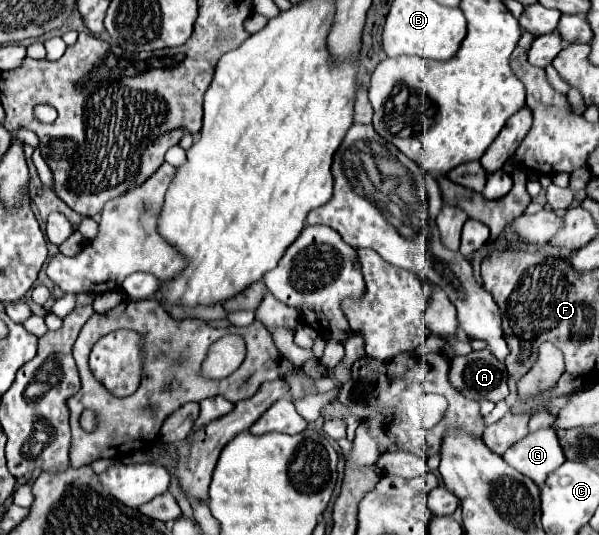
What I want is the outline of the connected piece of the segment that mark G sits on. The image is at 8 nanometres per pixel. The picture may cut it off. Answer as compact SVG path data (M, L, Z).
M541 428L515 442L503 454L503 460L521 474L529 476L537 486L543 486L547 476L565 462L565 456L555 430Z

